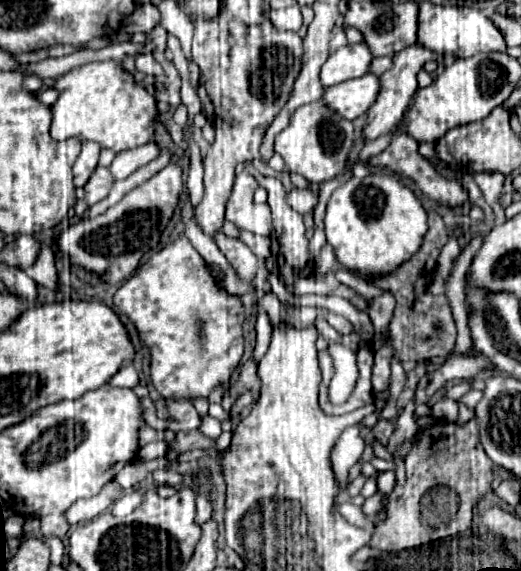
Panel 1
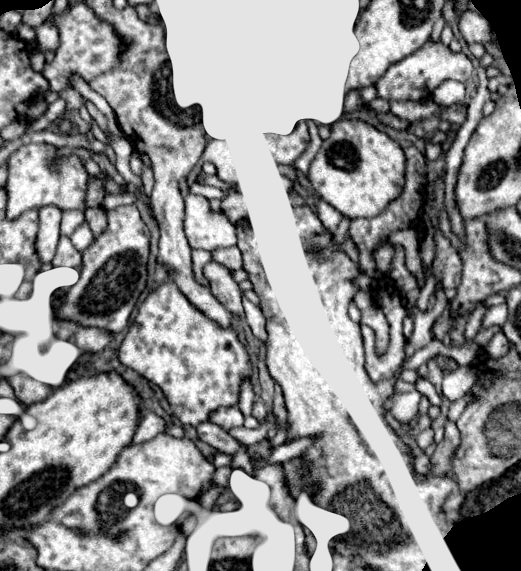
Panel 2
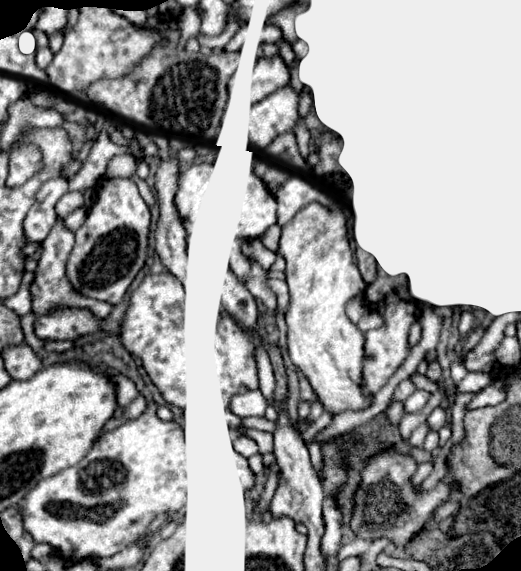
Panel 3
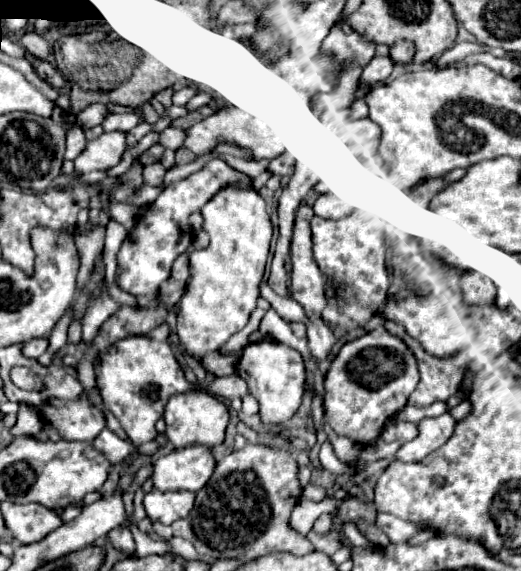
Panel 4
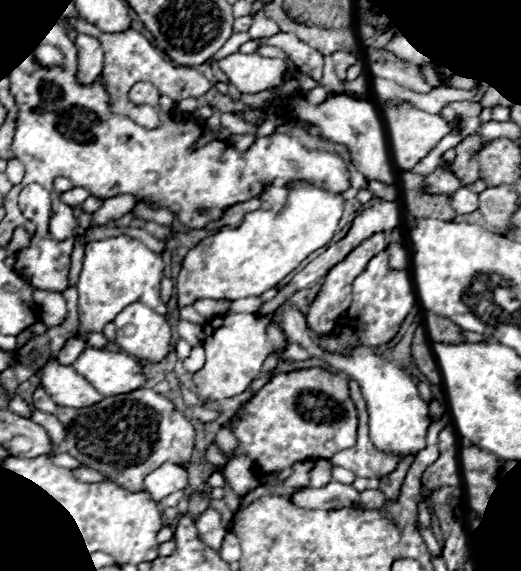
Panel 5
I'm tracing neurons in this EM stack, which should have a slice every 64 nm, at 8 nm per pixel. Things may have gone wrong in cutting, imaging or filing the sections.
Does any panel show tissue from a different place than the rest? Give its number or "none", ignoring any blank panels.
none

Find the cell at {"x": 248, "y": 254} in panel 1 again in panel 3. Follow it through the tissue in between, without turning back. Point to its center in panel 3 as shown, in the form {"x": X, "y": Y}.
{"x": 255, "y": 279}

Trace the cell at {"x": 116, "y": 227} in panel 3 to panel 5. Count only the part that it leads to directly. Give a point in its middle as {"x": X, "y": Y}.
{"x": 307, "y": 415}

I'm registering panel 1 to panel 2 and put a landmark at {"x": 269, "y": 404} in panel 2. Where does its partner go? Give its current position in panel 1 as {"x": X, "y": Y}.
{"x": 238, "y": 398}

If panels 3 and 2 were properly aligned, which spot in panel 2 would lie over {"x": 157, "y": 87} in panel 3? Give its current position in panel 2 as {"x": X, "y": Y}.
{"x": 151, "y": 81}

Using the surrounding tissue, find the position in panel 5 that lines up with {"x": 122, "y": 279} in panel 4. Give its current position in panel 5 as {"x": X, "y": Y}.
{"x": 173, "y": 184}

